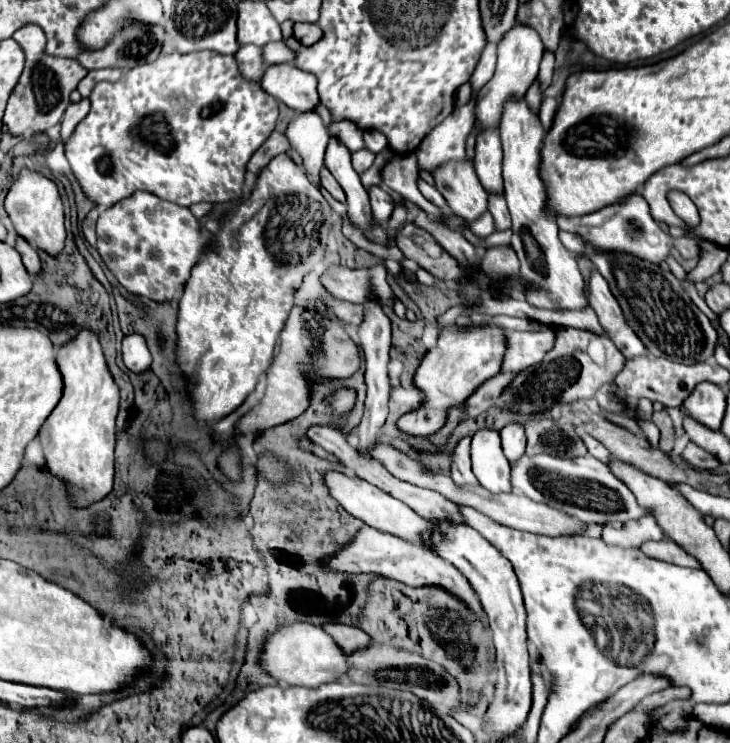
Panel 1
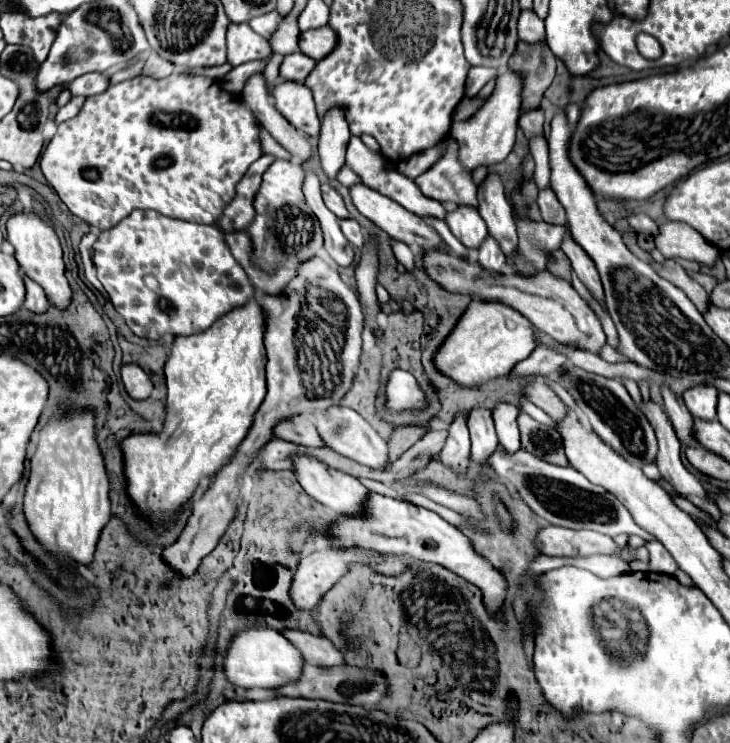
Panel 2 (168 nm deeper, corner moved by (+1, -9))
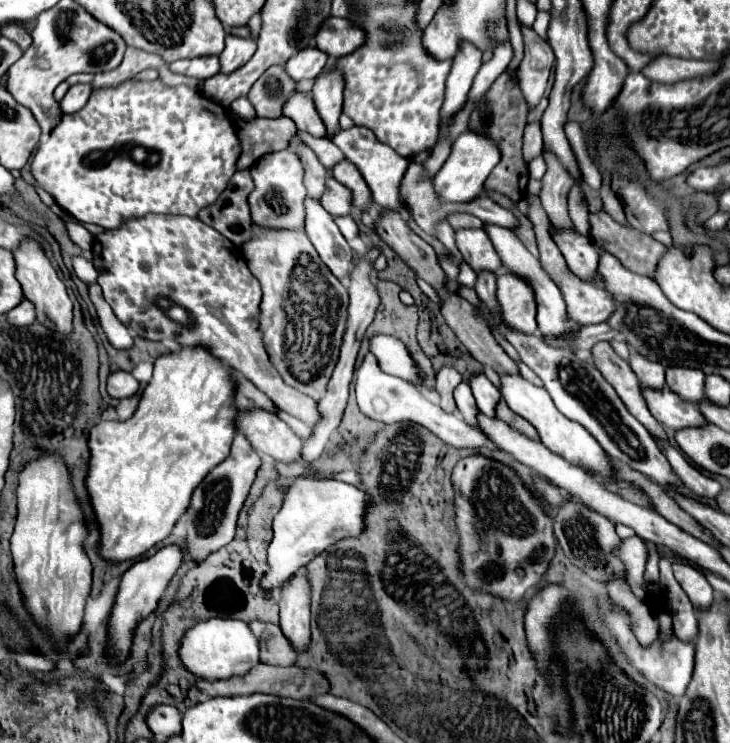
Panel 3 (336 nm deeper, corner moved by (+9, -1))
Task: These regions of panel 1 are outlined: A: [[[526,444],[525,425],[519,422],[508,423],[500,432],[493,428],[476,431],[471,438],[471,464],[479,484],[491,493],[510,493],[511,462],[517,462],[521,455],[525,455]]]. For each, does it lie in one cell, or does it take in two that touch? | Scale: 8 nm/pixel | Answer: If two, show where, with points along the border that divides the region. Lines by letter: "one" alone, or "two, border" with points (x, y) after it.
A: two, border (499, 432), (503, 455), (510, 462)

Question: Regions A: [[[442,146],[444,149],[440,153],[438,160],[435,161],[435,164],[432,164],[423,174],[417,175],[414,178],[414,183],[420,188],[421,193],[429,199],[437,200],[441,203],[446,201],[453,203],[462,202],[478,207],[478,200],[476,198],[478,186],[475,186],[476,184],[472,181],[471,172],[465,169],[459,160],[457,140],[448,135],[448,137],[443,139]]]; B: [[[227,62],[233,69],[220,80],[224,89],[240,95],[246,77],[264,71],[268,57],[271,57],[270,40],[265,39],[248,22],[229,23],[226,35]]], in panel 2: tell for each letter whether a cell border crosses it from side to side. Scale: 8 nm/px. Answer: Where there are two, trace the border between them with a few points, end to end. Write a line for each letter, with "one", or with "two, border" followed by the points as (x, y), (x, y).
A: one
B: two, border (267, 59), (246, 61), (236, 66)

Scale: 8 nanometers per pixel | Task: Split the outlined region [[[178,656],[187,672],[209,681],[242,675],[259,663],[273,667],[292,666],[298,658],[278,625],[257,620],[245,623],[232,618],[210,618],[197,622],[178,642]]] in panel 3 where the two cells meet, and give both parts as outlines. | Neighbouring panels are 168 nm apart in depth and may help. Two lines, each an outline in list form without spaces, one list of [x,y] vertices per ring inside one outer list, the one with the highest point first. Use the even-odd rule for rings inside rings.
[[[210,618],[189,628],[178,642],[179,662],[198,679],[215,681],[242,675],[260,663],[260,645],[247,623],[232,618]]]
[[[254,620],[247,623],[260,645],[260,663],[273,667],[292,666],[297,660],[293,645],[285,639],[278,625]]]

